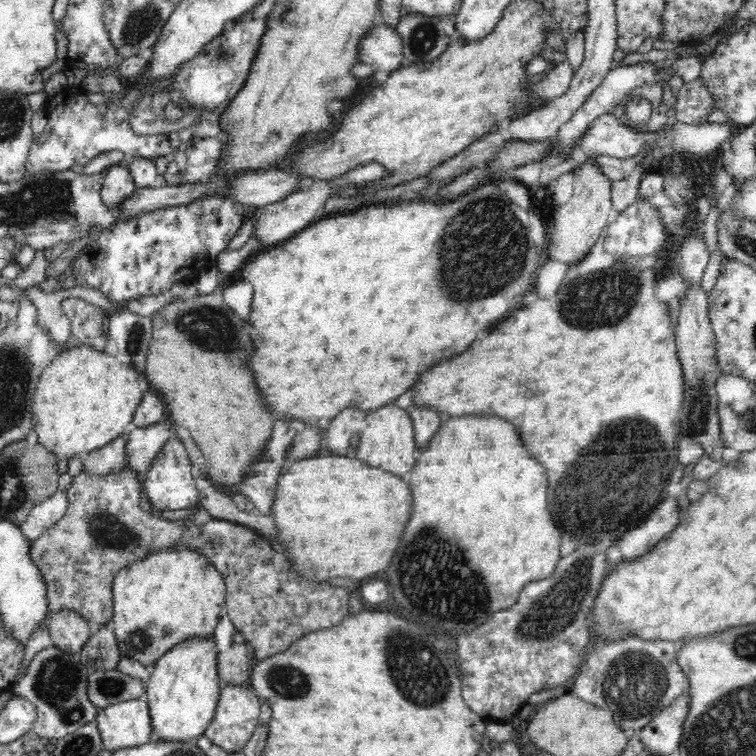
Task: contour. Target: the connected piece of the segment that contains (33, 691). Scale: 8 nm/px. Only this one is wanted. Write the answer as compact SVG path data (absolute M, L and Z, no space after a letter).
M49 645L35 654L26 675L11 686L11 691L29 700L37 708L37 719L31 731L47 741L72 734L81 726L97 718L97 706L88 696L88 676L93 672L86 667L76 653Z

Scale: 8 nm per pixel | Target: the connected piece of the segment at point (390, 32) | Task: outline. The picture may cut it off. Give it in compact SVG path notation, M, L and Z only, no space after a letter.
M374 22L374 25L360 39L357 57L362 63L372 66L371 72L384 70L384 72L391 73L402 67L402 52L403 40L398 34L397 27L388 25L388 23Z

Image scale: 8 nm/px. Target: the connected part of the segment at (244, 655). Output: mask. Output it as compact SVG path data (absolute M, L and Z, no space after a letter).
M234 643L227 650L219 652L218 661L218 673L221 674L221 686L223 687L230 683L239 685L248 683L257 659L247 643Z

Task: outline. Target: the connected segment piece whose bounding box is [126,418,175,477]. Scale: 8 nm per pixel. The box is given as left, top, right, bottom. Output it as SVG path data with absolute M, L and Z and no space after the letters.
M167 418L162 422L152 424L152 426L144 426L144 428L131 427L128 430L126 469L137 471L142 477L144 476L144 473L152 466L154 460L162 451L166 441L175 435L173 424L168 424L166 421Z

